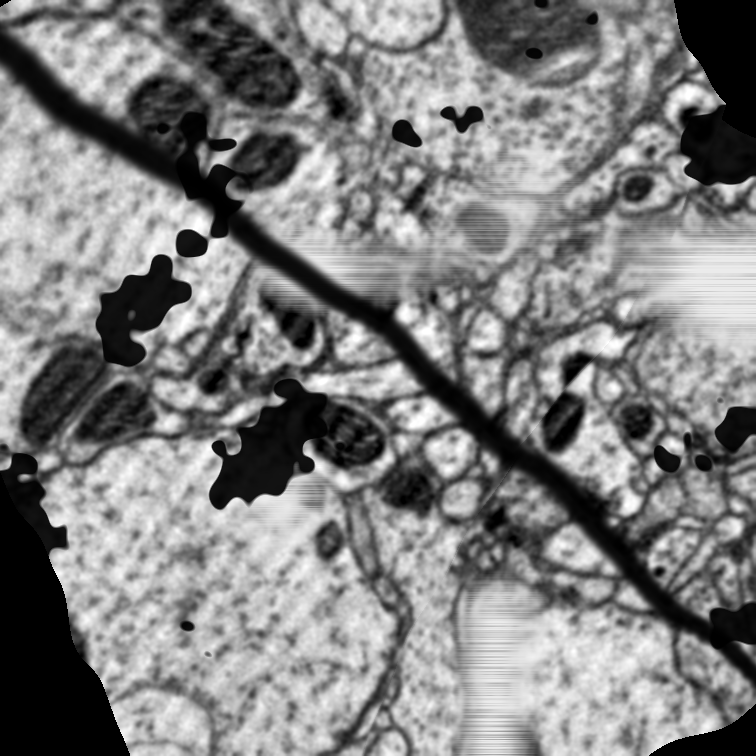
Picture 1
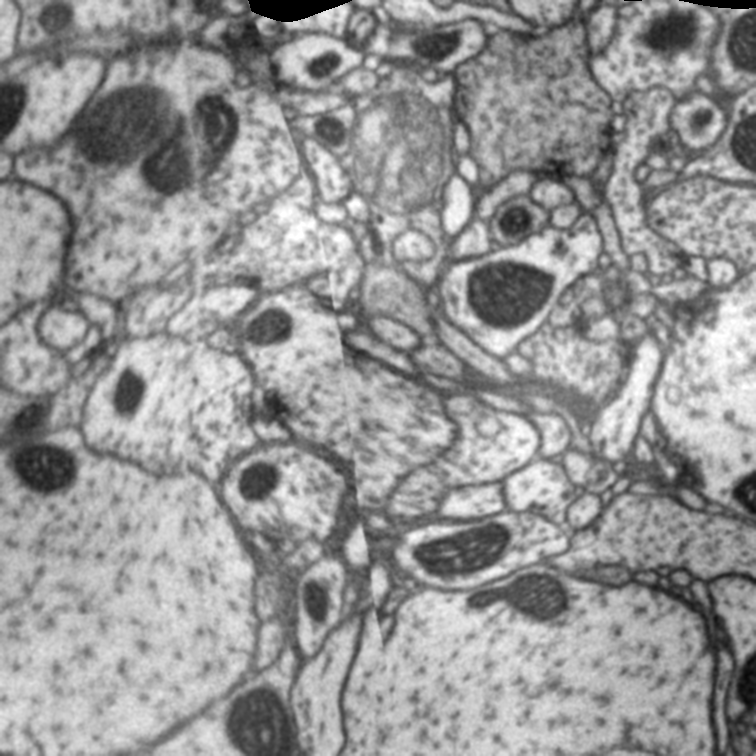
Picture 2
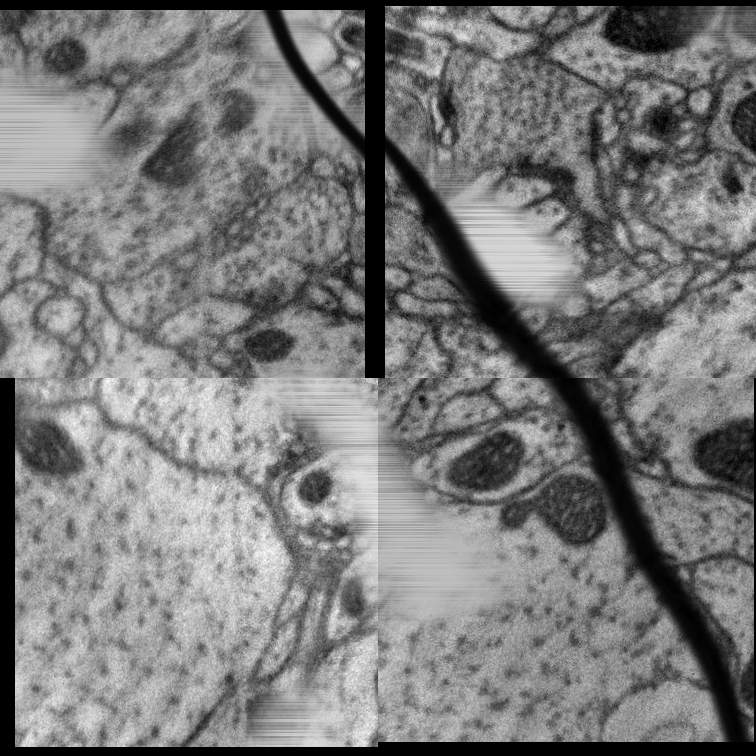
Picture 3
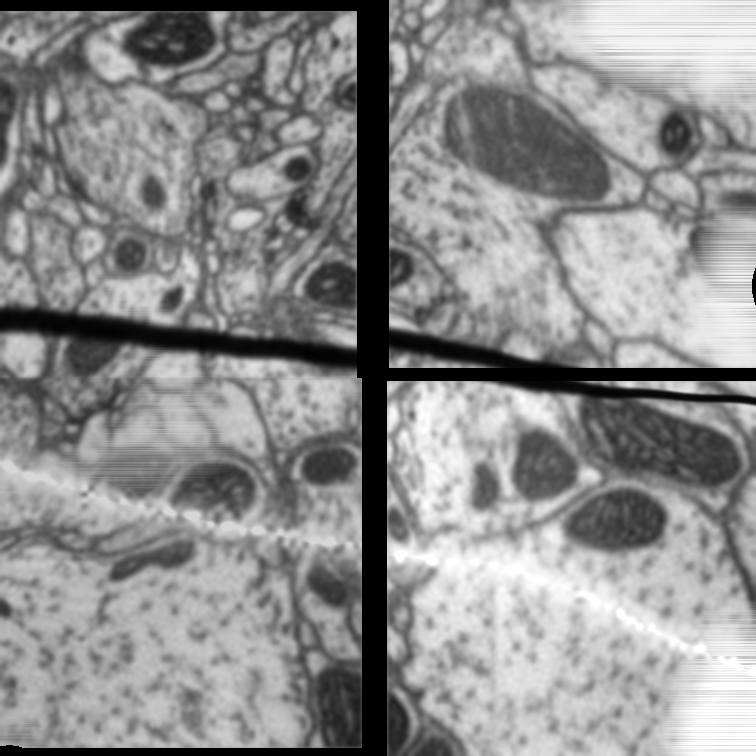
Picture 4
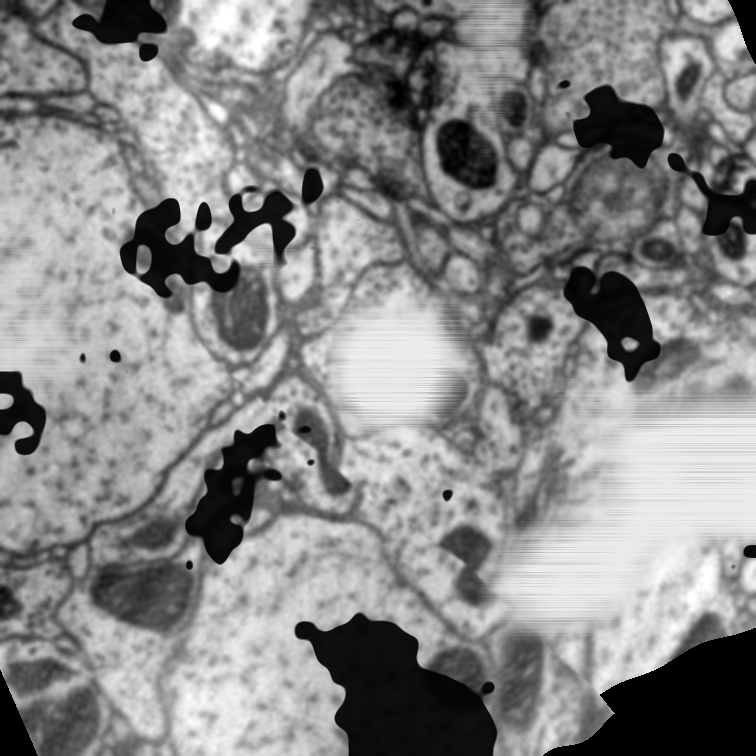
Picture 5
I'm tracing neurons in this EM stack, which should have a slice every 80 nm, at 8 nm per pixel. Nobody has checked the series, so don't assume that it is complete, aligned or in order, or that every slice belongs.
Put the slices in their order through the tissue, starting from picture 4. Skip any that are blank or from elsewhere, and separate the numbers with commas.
4, 1, 5, 2, 3

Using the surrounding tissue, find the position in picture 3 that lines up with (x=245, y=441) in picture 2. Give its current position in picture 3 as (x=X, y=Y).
(x=306, y=446)

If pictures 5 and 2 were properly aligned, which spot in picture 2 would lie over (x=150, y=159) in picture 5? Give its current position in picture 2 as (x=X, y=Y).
(x=629, y=558)

